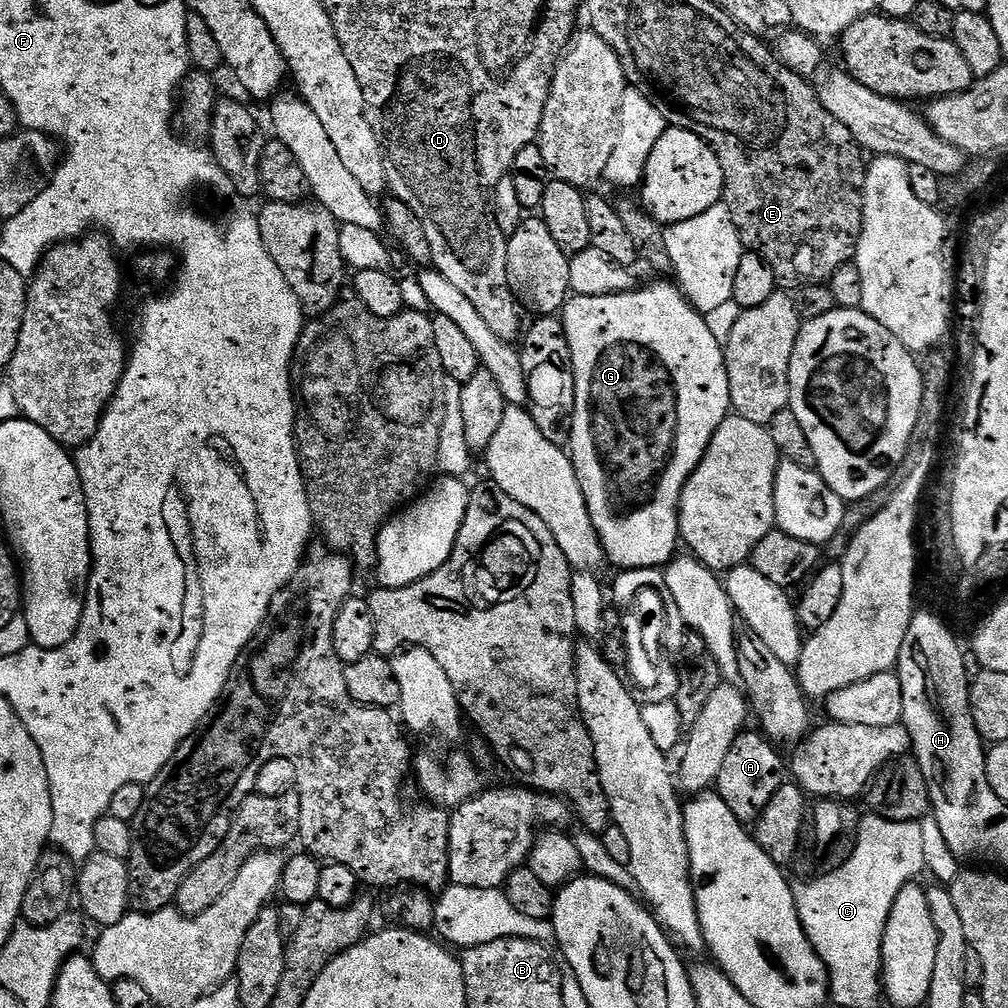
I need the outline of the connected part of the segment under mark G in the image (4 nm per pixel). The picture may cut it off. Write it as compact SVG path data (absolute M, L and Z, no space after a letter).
M675 283L652 284L649 288L637 287L630 292L615 292L613 296L577 296L573 295L562 309L564 333L572 355L572 373L576 383L576 409L572 415L570 433L570 455L576 471L582 494L594 522L594 530L604 547L607 563L617 564L620 570L655 569L660 570L677 555L680 538L680 495L694 470L702 462L718 426L730 415L732 399L730 382L724 361L724 349L710 334L705 317L697 312Z

